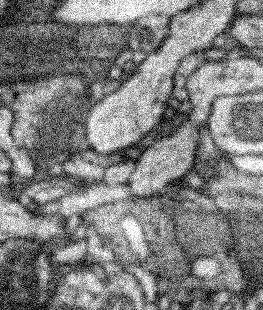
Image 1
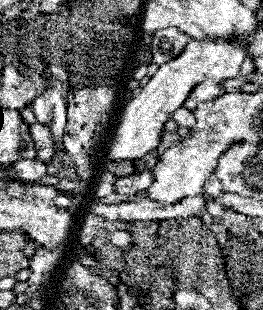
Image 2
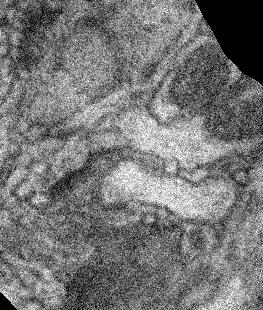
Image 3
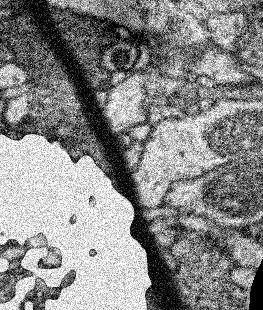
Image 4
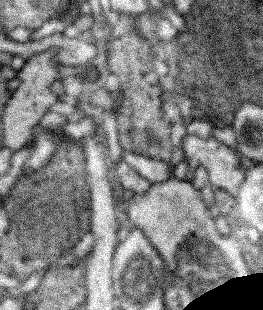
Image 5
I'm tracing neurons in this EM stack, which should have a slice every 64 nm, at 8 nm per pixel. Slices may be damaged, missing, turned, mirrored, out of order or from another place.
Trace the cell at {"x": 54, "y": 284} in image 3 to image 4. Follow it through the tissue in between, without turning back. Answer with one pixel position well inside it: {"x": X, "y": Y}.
{"x": 8, "y": 75}

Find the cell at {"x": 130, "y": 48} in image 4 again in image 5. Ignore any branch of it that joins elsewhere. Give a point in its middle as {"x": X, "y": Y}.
{"x": 252, "y": 125}

